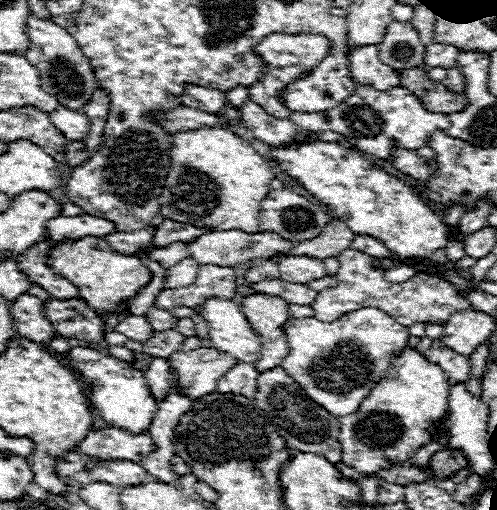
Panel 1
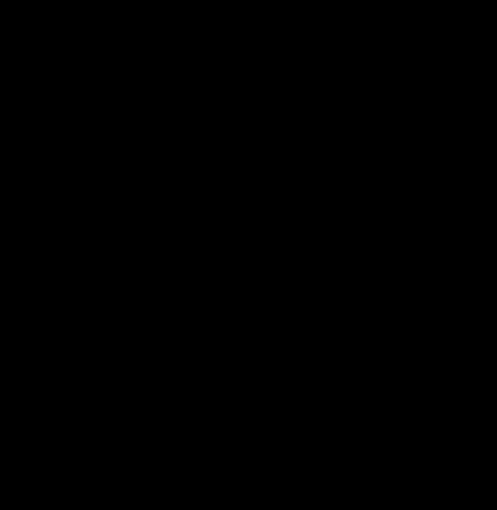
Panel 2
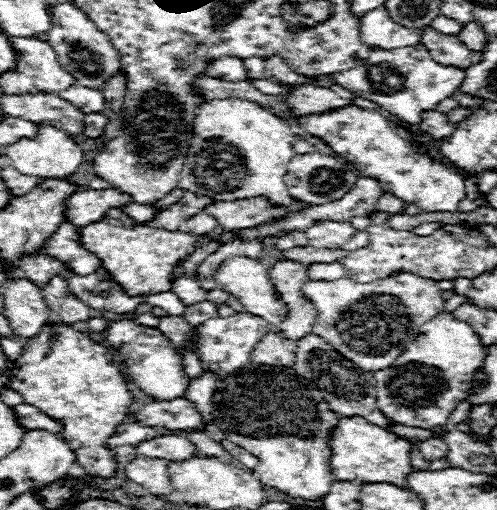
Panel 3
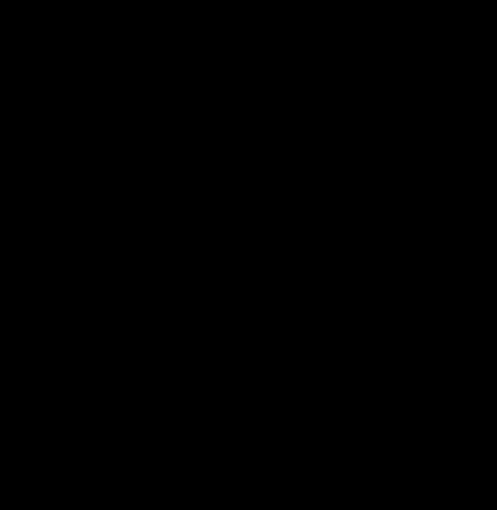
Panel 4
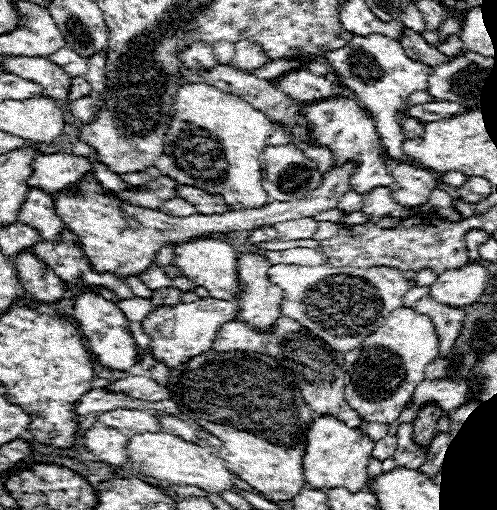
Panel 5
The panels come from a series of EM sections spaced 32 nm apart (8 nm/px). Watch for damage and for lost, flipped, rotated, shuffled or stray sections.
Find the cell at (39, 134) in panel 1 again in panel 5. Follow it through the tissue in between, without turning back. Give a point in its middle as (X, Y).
(56, 81)

